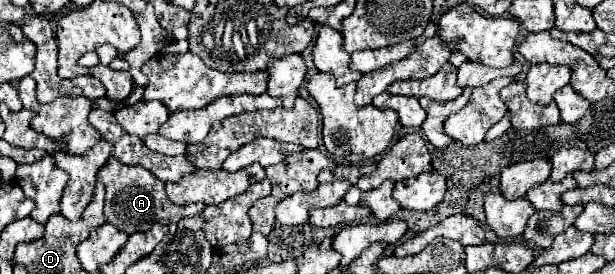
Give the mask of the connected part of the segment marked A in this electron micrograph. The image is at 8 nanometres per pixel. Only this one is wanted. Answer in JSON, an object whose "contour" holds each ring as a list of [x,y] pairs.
{"contour":[[[109,157],[109,161],[99,169],[97,179],[107,187],[105,195],[105,219],[125,231],[127,235],[137,231],[147,231],[153,223],[177,223],[183,217],[193,217],[203,211],[203,203],[191,203],[191,205],[175,205],[167,199],[165,183],[155,179],[153,173],[145,171],[137,165],[125,165],[117,161],[115,157]]]}

